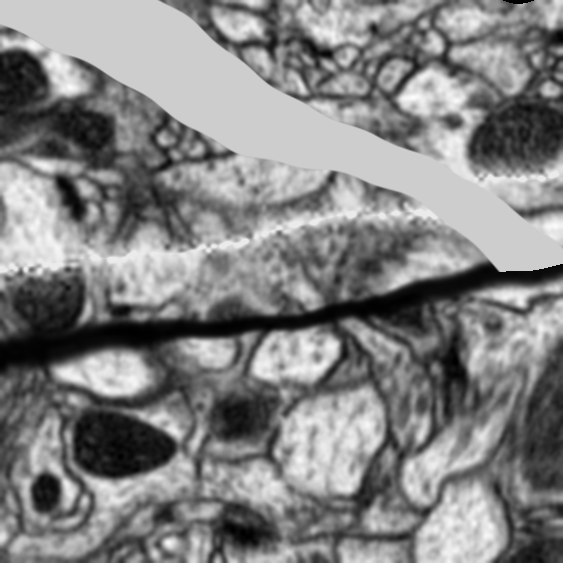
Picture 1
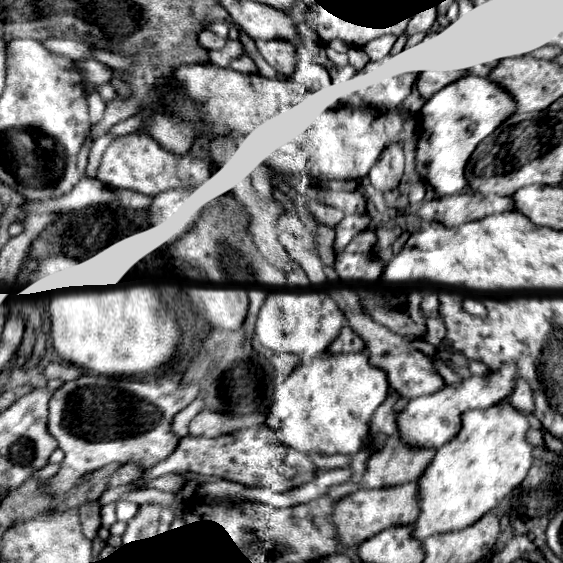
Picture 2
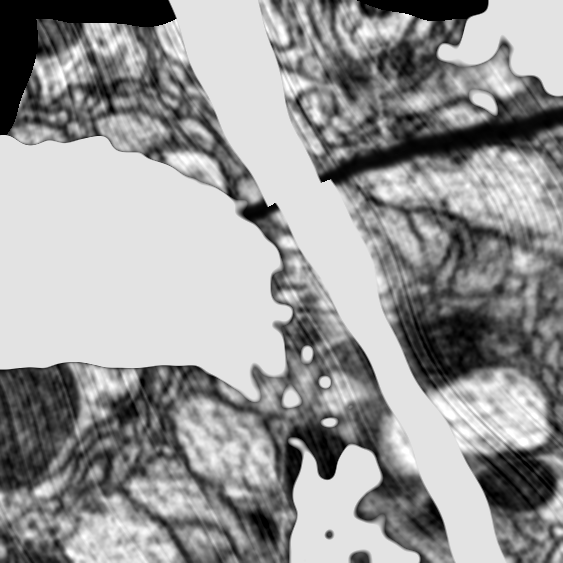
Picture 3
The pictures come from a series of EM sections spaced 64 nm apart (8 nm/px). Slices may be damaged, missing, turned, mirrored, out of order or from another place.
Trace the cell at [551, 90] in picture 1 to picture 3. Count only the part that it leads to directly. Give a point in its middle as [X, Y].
[76, 128]

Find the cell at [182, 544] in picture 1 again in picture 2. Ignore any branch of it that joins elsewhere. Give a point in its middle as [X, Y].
[127, 512]

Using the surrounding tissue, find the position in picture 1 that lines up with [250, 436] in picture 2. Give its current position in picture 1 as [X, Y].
[259, 466]

